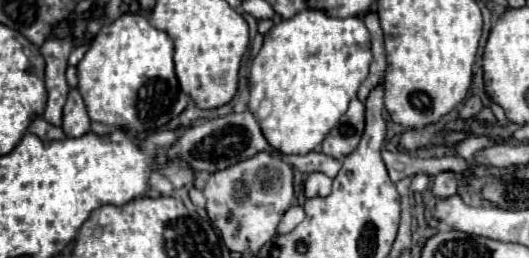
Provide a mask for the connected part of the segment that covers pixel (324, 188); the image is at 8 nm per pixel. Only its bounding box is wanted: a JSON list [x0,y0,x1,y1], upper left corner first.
[303,173,331,199]

